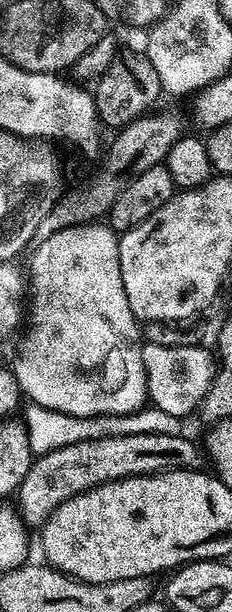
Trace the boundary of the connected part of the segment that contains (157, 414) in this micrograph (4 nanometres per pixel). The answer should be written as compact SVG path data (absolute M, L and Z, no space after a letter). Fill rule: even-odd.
M29 405L24 415L26 432L29 434L30 449L35 455L51 452L53 449L62 448L65 445L76 444L79 441L99 440L108 436L128 436L130 434L162 433L180 436L185 433L185 421L176 415L167 414L164 410L153 406L147 406L130 415L104 415L92 418L78 419L75 416L60 414L58 411L50 411L46 407Z

